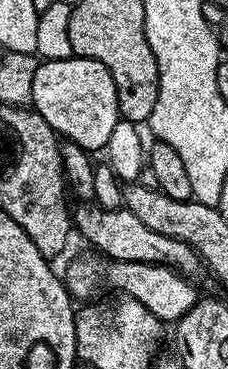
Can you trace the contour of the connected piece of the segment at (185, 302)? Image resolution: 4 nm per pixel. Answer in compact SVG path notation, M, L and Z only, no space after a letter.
M95 252L88 253L89 254L83 254L73 259L68 264L65 274L63 270L65 289L69 293L70 297L76 301L80 302L80 300L83 300L81 302L87 302L94 299L91 297L97 295L105 285L113 290L121 291L119 293L128 298L133 298L141 302L145 308L150 310L150 312L162 322L173 324L183 317L186 312L188 312L199 300L199 294L196 294L194 288L192 287L194 285L188 279L185 279L180 274L175 273L175 271L170 269L169 266L143 264L142 262L137 261L108 260Z

